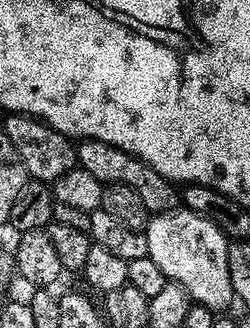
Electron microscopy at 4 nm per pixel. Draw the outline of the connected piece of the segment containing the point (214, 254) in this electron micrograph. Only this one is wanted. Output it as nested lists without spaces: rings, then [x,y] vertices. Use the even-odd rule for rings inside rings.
[[[187,210],[158,212],[149,219],[144,237],[148,243],[148,257],[154,262],[158,262],[162,274],[166,274],[171,283],[184,287],[195,303],[213,310],[227,309],[224,307],[230,302],[233,303],[234,293],[230,282],[230,266],[228,265],[230,241],[217,224],[202,218],[197,212]]]

